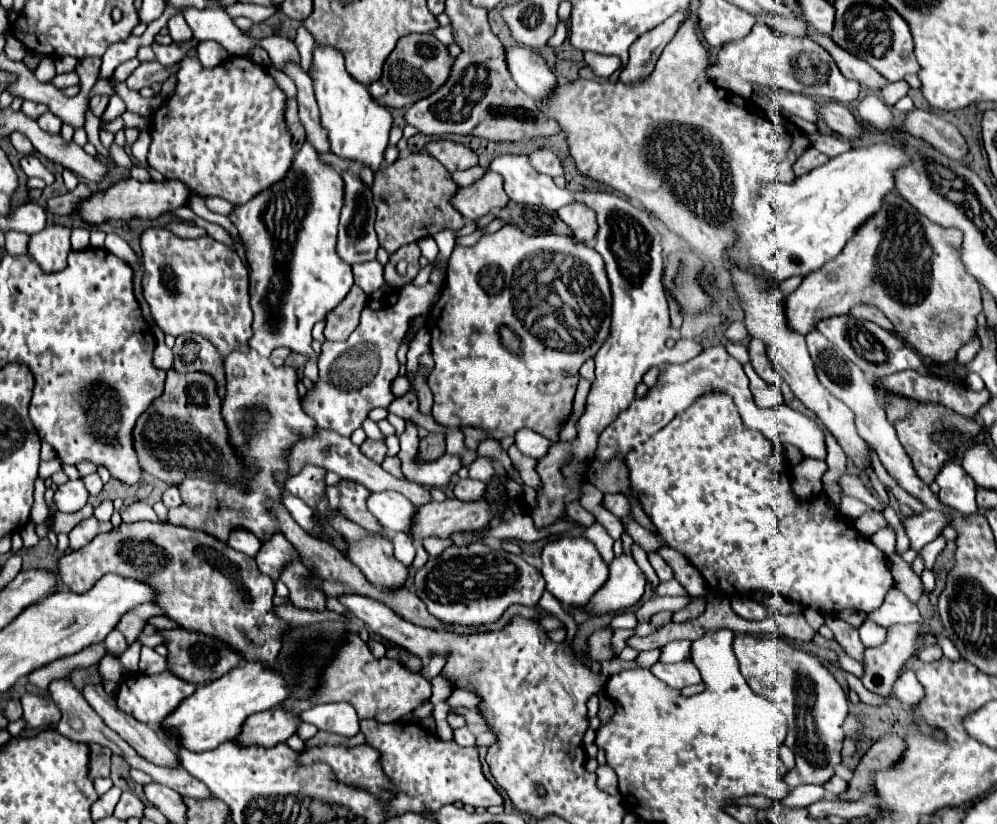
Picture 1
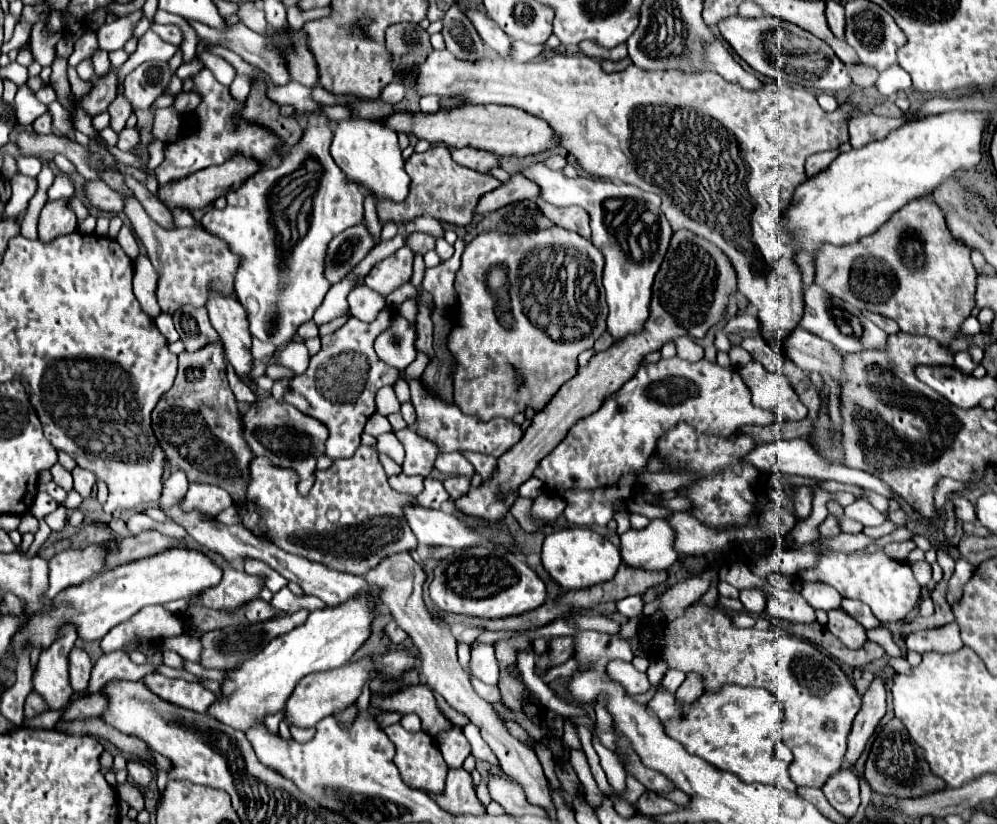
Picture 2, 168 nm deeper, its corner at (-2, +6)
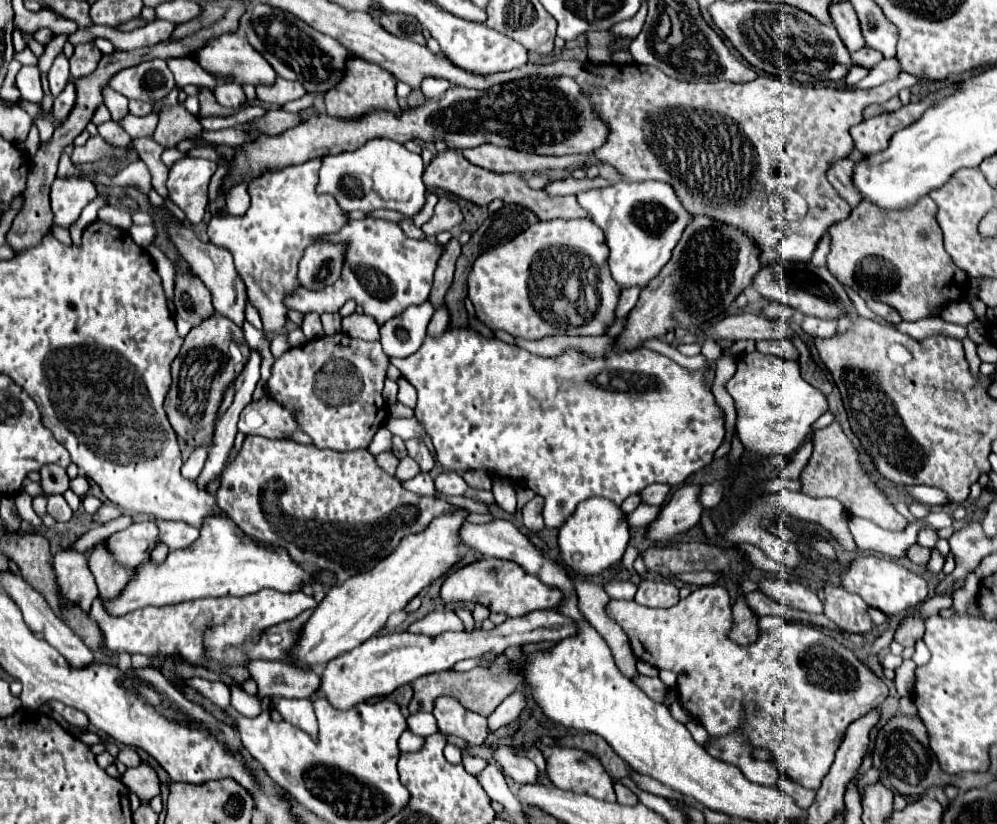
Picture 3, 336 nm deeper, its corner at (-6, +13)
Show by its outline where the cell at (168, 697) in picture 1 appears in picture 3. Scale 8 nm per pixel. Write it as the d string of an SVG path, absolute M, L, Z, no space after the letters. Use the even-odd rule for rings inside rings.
M191 678L193 686L197 686L197 690L201 690L201 694L205 694L205 698L209 698L211 702L215 702L221 708L227 708L231 702L231 690L227 684L223 682L211 682L205 678Z

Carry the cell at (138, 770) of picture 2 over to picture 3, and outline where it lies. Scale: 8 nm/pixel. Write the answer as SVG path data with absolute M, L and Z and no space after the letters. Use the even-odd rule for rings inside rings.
M121 748L121 752L117 754L117 760L123 762L127 768L129 766L139 766L139 762L141 762L139 754L133 748Z

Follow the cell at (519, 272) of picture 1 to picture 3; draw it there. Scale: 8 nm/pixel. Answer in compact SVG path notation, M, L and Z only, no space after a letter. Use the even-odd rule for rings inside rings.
M581 218L581 220L549 220L549 222L537 222L521 232L517 238L513 238L511 242L507 242L505 246L493 248L485 254L481 254L477 258L477 262L473 264L473 270L469 274L469 300L475 306L475 314L477 318L489 326L491 330L505 330L511 336L521 336L525 340L539 340L545 336L555 336L555 334L567 334L567 336L603 336L607 332L607 328L615 322L615 308L621 296L621 288L619 284L613 280L611 272L609 272L609 246L605 242L605 234L603 230L599 230L599 226L595 226L589 218Z

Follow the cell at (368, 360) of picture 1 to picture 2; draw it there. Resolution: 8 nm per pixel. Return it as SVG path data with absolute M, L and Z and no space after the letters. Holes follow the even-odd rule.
M383 307L377 319L371 323L351 317L339 331L321 337L321 351L315 357L311 357L311 365L303 375L291 381L287 379L275 381L273 385L275 399L295 405L301 413L311 415L329 427L329 441L325 443L327 447L325 455L333 459L351 457L355 453L355 449L361 443L359 435L367 419L375 413L377 391L381 387L393 387L401 375L397 369L385 365L373 349L375 339L385 329L391 327L393 317L395 313L389 307ZM287 383L291 385L289 391L287 391Z

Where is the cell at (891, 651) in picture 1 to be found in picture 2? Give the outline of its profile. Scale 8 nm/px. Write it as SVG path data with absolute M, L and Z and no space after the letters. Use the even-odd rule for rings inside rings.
M875 675L875 679L867 685L865 693L863 693L863 705L861 711L857 713L851 733L849 733L849 741L847 741L847 753L843 757L843 767L849 767L851 763L857 761L857 757L861 755L861 751L865 749L867 739L871 737L871 733L875 731L875 727L879 725L881 717L885 715L885 679L881 675Z

